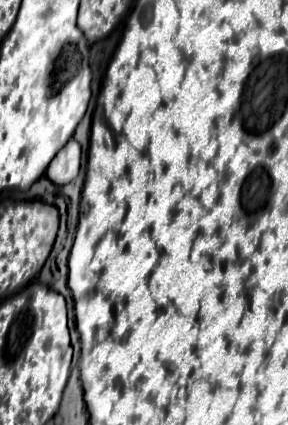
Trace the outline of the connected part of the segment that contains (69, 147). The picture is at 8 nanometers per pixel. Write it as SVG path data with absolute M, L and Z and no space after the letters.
M72 137L48 165L46 177L56 185L64 185L64 183L70 183L72 179L76 179L78 171L80 171L80 145Z

